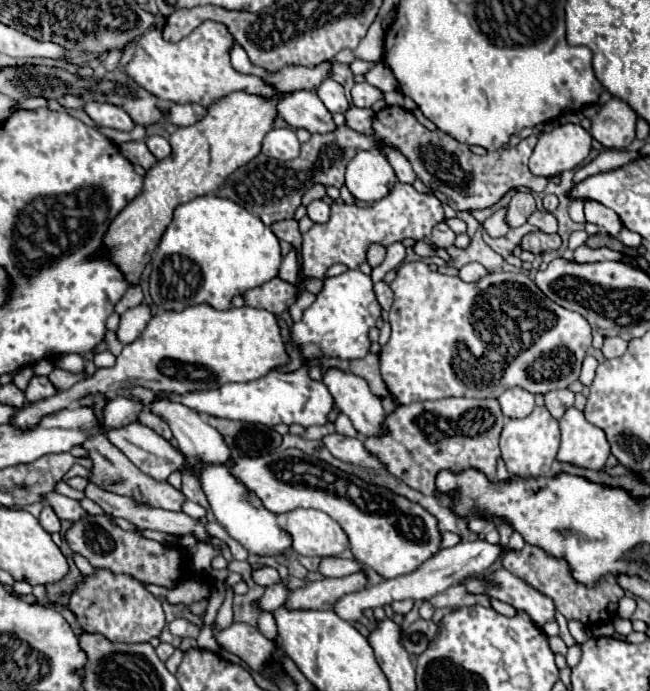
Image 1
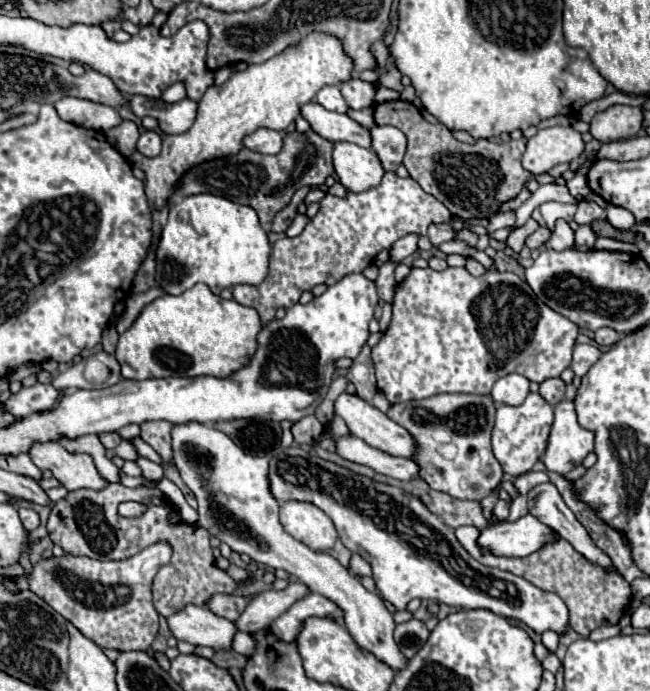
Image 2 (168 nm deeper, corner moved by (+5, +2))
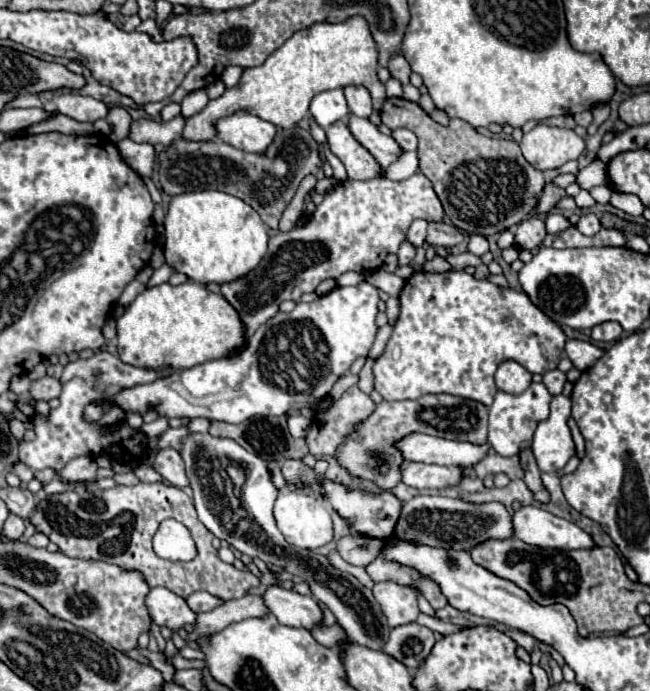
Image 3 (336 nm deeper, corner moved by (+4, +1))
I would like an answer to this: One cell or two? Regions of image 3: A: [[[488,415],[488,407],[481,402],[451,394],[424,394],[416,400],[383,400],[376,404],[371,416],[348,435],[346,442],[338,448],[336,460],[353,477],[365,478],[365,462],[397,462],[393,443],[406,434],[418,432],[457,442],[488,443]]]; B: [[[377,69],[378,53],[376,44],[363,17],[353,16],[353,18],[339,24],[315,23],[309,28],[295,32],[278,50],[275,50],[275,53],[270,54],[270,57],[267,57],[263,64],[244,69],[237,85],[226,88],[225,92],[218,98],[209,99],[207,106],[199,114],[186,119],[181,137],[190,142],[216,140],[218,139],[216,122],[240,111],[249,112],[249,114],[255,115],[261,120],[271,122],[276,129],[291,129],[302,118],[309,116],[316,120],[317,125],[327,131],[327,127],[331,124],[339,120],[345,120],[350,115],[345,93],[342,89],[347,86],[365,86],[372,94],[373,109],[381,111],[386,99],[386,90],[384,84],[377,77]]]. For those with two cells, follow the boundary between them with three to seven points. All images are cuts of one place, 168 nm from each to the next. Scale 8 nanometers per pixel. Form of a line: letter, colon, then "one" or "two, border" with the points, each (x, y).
A: one
B: two, border (341, 88), (334, 87), (320, 91), (309, 103), (309, 115)

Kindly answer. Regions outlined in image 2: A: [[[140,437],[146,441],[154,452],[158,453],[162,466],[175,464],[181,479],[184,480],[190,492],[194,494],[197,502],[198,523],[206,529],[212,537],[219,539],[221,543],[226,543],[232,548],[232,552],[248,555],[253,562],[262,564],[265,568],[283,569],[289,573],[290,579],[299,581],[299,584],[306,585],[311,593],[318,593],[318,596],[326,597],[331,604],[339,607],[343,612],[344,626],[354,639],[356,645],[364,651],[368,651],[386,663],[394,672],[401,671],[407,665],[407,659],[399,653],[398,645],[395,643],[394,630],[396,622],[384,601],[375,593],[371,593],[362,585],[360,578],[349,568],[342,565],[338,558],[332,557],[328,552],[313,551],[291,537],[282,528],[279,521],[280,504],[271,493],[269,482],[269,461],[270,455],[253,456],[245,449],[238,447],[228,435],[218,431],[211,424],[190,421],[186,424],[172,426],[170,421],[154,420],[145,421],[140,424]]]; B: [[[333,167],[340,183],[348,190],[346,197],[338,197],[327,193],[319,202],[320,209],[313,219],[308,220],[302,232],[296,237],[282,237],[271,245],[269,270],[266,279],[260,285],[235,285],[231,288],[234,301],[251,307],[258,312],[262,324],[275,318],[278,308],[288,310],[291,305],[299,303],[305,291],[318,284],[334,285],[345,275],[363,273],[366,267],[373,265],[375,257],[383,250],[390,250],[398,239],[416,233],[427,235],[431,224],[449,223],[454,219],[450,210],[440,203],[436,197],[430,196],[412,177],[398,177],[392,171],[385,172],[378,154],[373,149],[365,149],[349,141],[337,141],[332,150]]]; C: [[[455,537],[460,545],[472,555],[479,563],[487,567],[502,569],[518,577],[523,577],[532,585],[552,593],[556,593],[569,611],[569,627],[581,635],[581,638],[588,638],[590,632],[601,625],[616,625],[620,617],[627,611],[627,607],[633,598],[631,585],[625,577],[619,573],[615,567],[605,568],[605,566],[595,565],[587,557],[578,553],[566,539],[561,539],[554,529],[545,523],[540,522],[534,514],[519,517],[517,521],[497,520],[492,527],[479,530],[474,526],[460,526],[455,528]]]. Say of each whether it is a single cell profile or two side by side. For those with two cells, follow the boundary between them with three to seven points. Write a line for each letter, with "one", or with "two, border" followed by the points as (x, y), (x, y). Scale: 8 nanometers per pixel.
A: two, border (173, 426), (170, 431), (173, 463)
B: two, border (385, 172), (381, 180), (370, 188), (357, 192), (348, 190)
C: two, border (480, 531), (478, 544), (486, 552), (504, 556), (525, 556), (561, 539)

